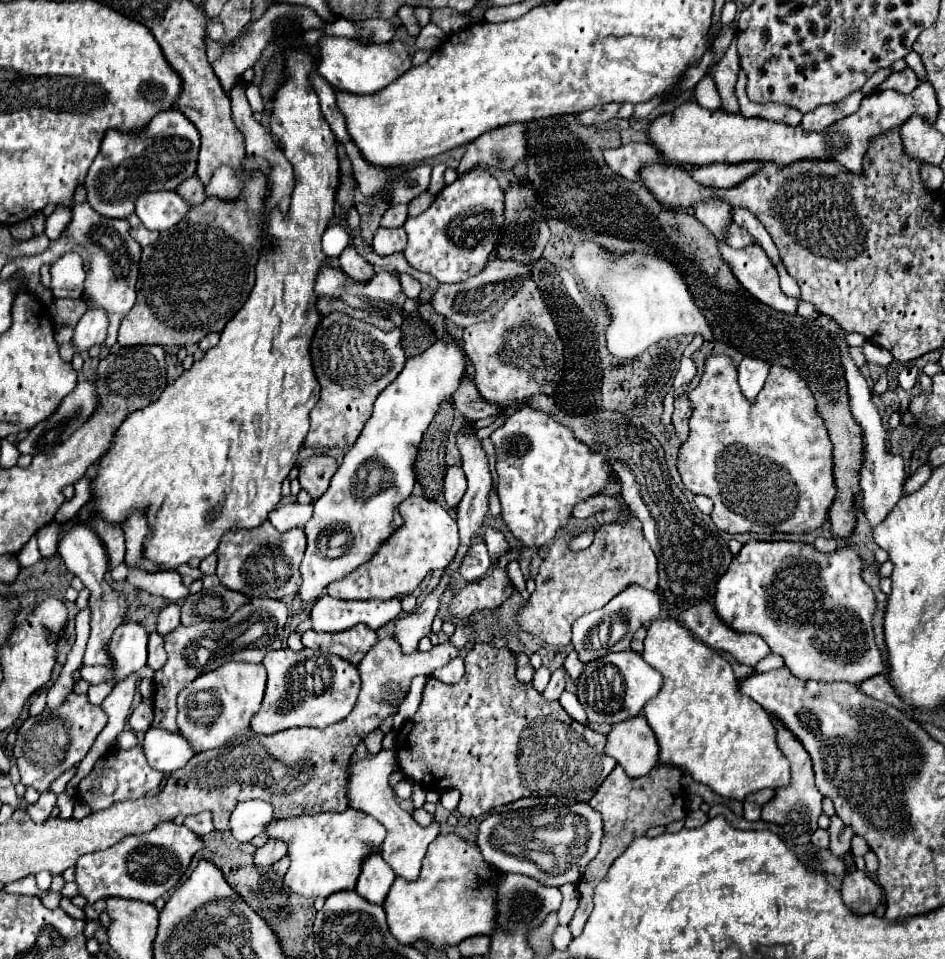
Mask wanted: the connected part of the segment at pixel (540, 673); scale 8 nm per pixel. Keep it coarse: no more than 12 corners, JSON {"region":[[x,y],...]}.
{"region":[[547,667],[533,675],[533,687],[541,693],[551,677]]}

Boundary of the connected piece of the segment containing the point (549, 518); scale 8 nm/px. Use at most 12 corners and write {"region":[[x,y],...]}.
{"region":[[551,415],[491,435],[507,529],[547,545],[611,467]]}

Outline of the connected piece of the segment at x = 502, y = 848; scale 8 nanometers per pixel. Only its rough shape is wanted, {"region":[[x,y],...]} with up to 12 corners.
{"region":[[587,803],[485,817],[483,859],[561,887],[599,851]]}

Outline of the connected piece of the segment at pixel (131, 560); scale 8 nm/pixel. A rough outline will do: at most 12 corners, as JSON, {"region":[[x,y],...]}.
{"region":[[139,513],[123,523],[127,555],[125,563],[135,567],[143,559],[147,519]]}

